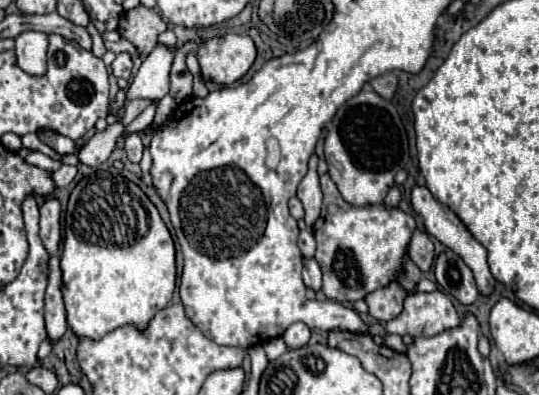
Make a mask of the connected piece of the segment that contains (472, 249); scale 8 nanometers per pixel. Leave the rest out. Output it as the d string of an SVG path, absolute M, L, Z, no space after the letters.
M415 186L413 188L413 192L411 192L411 204L413 204L413 210L423 216L425 230L431 236L435 236L441 244L445 244L447 248L453 248L453 252L457 252L465 260L465 264L473 270L473 276L475 276L479 292L481 294L491 294L493 286L495 286L495 278L493 278L493 274L489 272L489 266L487 266L487 250L473 238L473 234L467 230L467 226L445 204L437 202L433 198L433 194L425 186Z

